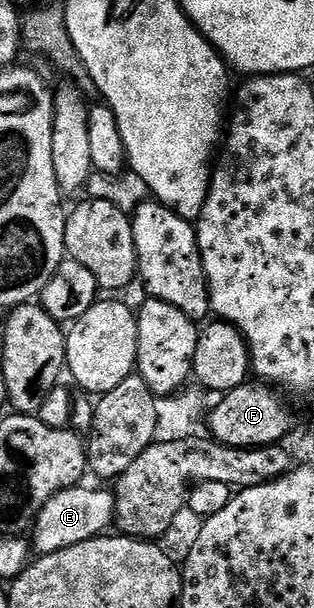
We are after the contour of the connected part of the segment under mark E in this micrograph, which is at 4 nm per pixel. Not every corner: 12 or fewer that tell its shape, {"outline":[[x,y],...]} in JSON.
{"outline":[[77,486],[40,509],[30,533],[37,553],[105,535],[113,493]]}

